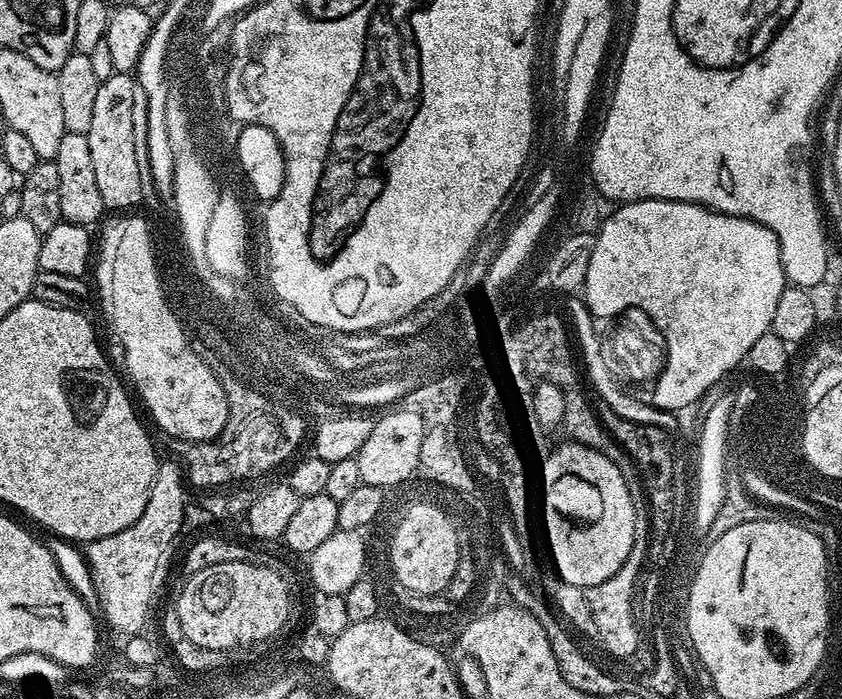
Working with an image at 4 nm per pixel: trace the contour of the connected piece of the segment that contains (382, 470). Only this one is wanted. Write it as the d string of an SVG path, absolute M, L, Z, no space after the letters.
M398 410L378 418L370 436L355 457L359 481L385 490L404 483L419 469L425 431L426 423L414 410Z

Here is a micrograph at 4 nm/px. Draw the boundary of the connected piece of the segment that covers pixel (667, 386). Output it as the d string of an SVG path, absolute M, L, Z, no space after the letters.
M634 200L624 202L615 209L608 221L595 236L596 245L590 254L589 269L586 270L582 299L587 304L593 317L614 318L627 308L641 308L647 319L659 328L664 335L664 343L668 350L668 363L659 380L651 385L650 403L655 408L664 404L680 404L685 410L692 408L695 400L700 400L731 368L736 368L749 355L754 342L767 333L772 327L774 306L778 306L778 298L786 287L784 264L780 261L780 243L775 232L771 232L765 224L750 220L747 216L730 216L726 212L718 212L705 208L703 204L687 204L685 200Z

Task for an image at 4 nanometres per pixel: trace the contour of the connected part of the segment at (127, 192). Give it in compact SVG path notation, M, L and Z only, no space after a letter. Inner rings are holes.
M127 72L105 75L100 81L98 98L94 101L94 122L90 122L87 137L98 194L102 194L102 202L108 210L132 210L135 204L140 206L144 203L137 151L134 150L134 88L137 85L137 81Z

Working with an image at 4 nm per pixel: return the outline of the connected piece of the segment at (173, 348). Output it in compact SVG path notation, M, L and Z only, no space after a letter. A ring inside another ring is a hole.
M124 214L117 224L108 228L104 236L104 245L98 248L96 268L96 288L100 291L100 308L104 311L104 320L112 327L119 343L119 351L128 351L126 359L131 364L127 379L136 387L135 395L144 399L152 420L161 428L165 437L176 437L177 440L212 441L221 435L226 426L228 400L219 384L218 378L195 353L187 337L176 326L172 316L167 315L160 290L156 285L156 275L152 269L151 253L148 250L148 239L154 236L153 229L136 214Z

